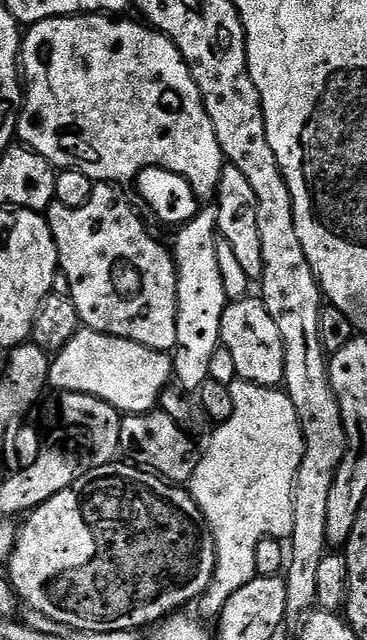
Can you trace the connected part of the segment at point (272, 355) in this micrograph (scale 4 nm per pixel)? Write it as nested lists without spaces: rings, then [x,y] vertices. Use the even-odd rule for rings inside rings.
[[[250,295],[226,304],[221,324],[221,344],[231,351],[240,380],[270,387],[280,386],[284,382],[283,335],[279,335],[279,327],[275,327],[275,319],[271,319],[264,301],[256,296]]]

